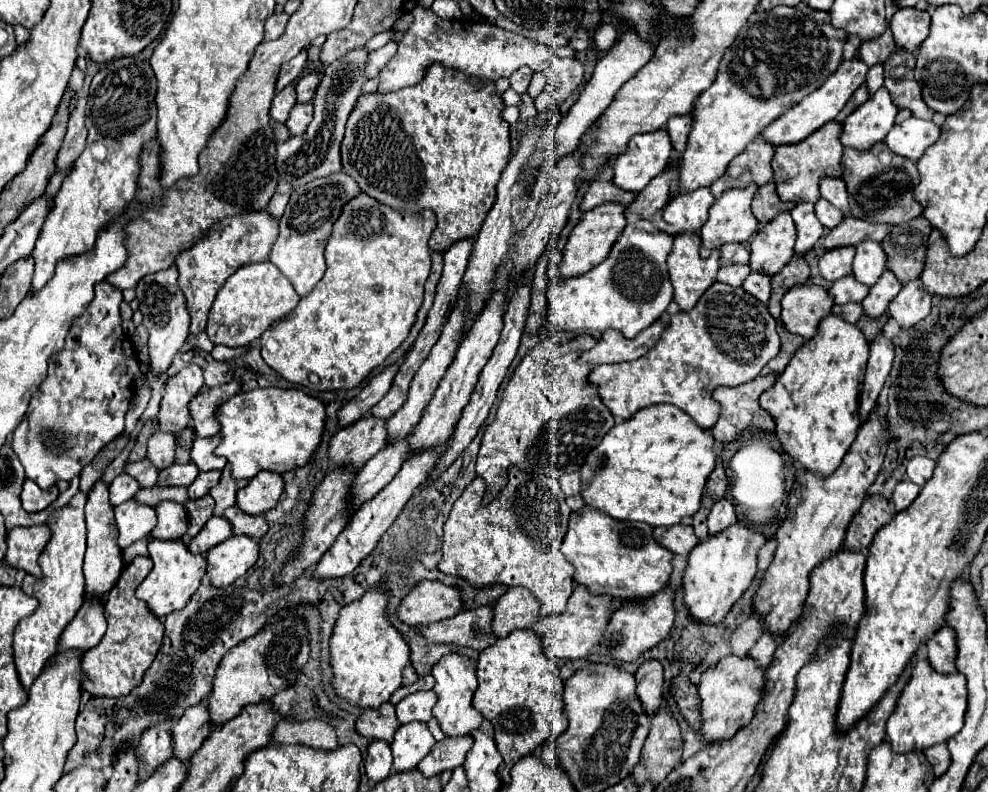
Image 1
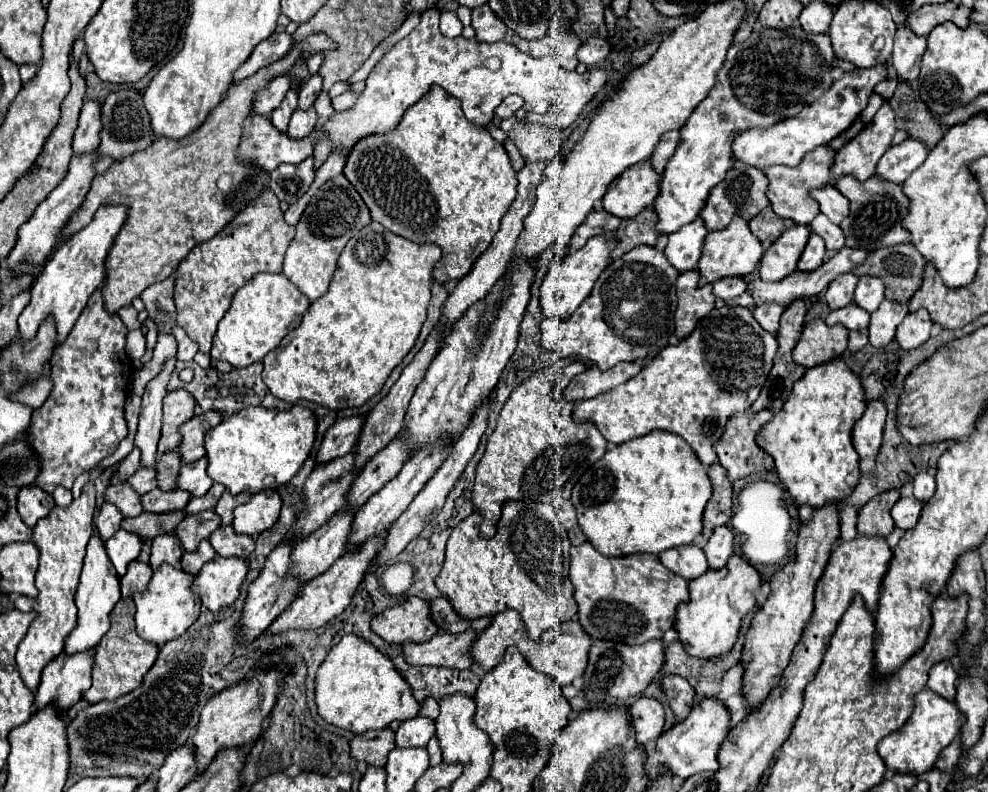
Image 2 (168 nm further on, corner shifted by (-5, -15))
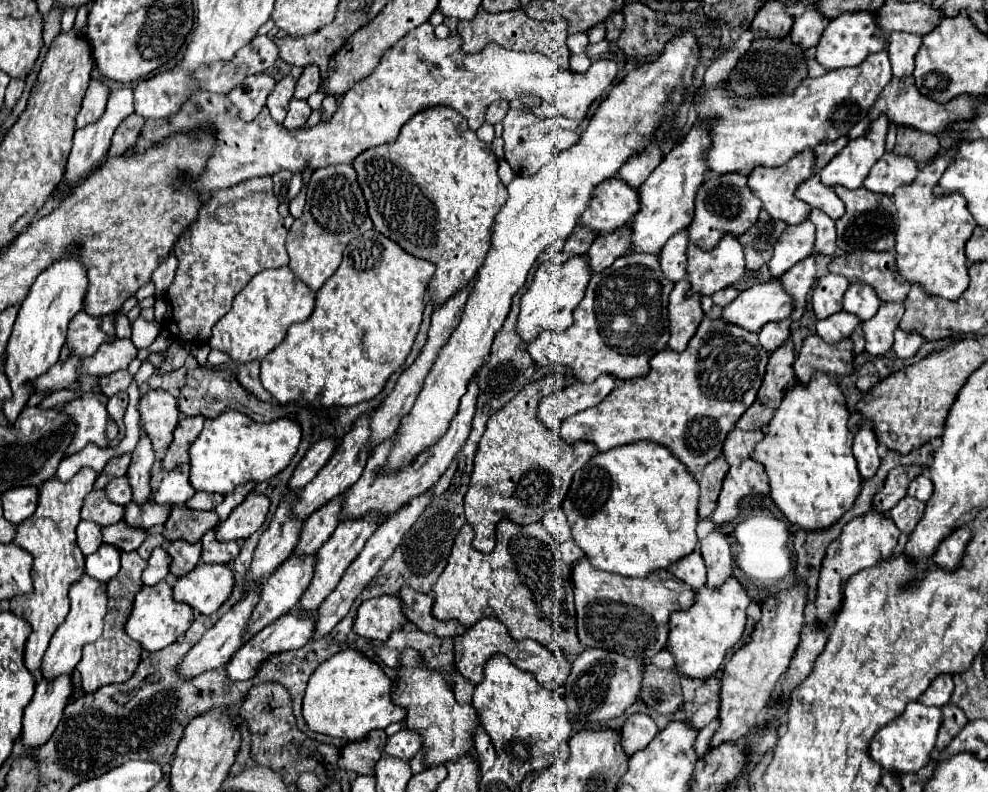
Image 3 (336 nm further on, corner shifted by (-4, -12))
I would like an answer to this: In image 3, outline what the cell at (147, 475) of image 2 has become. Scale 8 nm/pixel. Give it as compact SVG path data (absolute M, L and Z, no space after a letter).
M115 477L107 483L105 493L109 497L109 501L117 503L117 505L127 505L131 501L131 487L127 477Z

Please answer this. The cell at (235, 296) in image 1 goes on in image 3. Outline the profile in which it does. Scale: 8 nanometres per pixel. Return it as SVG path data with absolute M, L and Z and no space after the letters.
M289 267L261 271L245 285L245 289L241 289L233 301L231 311L223 315L213 327L209 345L211 349L219 349L239 363L263 359L279 345L287 333L287 327L309 319L313 309L315 293L301 279L297 279Z

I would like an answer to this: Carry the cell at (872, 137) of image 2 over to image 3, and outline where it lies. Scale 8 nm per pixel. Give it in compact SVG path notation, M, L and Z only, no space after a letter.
M881 115L871 123L869 131L849 141L821 171L819 177L823 185L835 187L843 185L847 189L859 189L869 173L869 169L883 157L885 153L885 135L889 121Z

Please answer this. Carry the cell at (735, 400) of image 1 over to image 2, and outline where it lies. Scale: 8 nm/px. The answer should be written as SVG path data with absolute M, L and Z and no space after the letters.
M764 408L762 412L738 412L738 416L730 416L730 420L726 422L726 428L720 436L720 440L714 444L716 454L720 464L726 468L728 480L734 482L738 478L744 478L756 470L770 470L774 466L774 462L770 460L770 456L766 456L766 452L762 452L762 448L756 442L758 430L762 428L762 424L766 424L770 418L774 416L774 412L770 412L768 408Z

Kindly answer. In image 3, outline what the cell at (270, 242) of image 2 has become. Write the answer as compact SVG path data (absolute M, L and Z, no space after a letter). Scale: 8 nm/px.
M253 177L235 187L213 191L201 203L197 219L173 247L179 267L165 295L165 329L175 339L209 341L213 325L231 309L235 295L253 275L287 265L287 229L283 229L277 207L271 177Z

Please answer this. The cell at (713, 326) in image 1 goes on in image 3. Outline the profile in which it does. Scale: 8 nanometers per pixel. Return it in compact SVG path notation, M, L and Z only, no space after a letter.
M703 319L685 351L677 353L665 349L657 353L651 359L651 371L645 377L621 383L597 407L585 409L575 417L569 417L563 423L559 437L569 445L575 441L589 441L599 449L599 453L635 441L653 441L669 449L673 457L677 457L693 477L699 477L705 465L723 455L723 441L727 433L755 401L767 361L769 353L759 345L757 333L749 333L741 327L723 323L721 319Z

